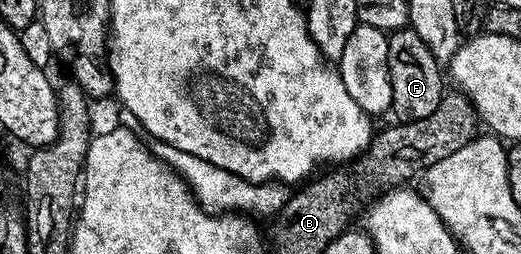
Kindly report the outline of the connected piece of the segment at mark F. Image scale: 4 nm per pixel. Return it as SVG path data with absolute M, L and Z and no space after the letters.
M407 26L401 28L399 31L393 31L388 38L388 65L390 66L390 90L392 91L392 106L390 109L391 115L396 115L395 119L403 123L416 122L418 119L427 118L430 114L433 114L434 110L437 110L439 103L442 102L446 93L446 87L444 87L444 80L446 84L446 76L442 71L441 61L434 58L434 54L430 50L430 46L426 46L426 42L422 42L422 38L418 38L418 34L412 27Z

